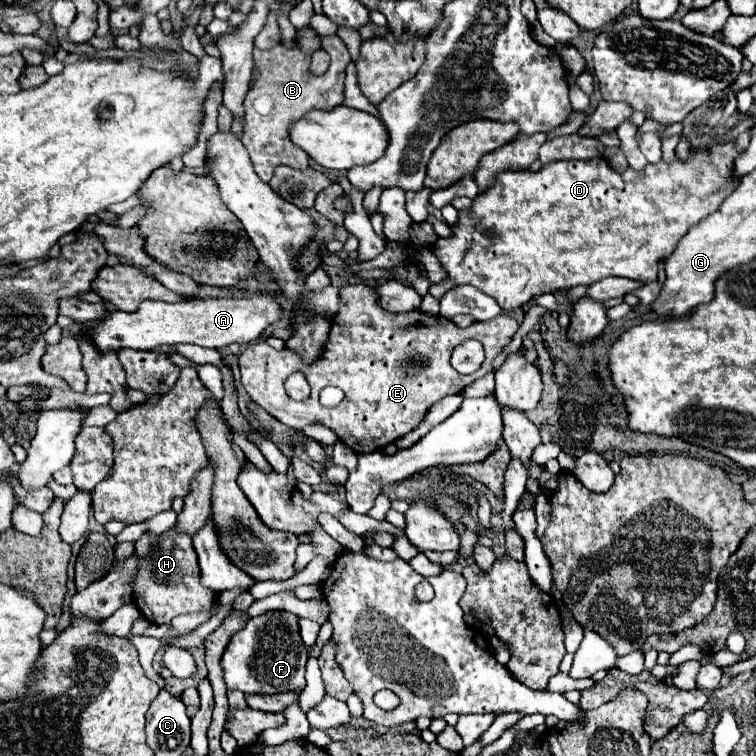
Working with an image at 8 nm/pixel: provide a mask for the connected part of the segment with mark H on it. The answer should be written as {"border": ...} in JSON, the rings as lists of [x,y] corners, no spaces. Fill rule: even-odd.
{"border":[[[165,531],[159,537],[155,537],[155,533],[145,533],[135,543],[135,553],[141,557],[135,583],[135,605],[151,623],[157,625],[157,621],[171,621],[181,613],[209,609],[217,599],[215,591],[209,591],[199,583],[197,553],[191,545],[191,537],[173,531]]]}

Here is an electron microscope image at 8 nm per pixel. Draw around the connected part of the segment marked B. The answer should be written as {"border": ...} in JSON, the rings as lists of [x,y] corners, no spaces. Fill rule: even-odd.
{"border":[[[337,35],[321,37],[321,41],[323,41],[323,49],[331,55],[331,65],[329,65],[327,73],[323,73],[321,77],[313,77],[309,73],[311,59],[307,55],[303,55],[297,47],[289,51],[283,45],[275,45],[269,51],[255,49],[255,53],[253,53],[255,69],[261,75],[253,83],[253,87],[245,99],[245,123],[243,123],[241,143],[249,151],[255,173],[265,183],[269,183],[277,165],[289,165],[295,169],[309,167],[309,155],[301,147],[297,147],[289,137],[291,125],[297,123],[297,119],[303,119],[313,109],[331,111],[333,107],[341,105],[341,101],[343,101],[345,67],[351,61],[349,51]]]}

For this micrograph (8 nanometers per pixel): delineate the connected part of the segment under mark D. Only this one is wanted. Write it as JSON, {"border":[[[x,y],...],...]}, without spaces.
{"border":[[[729,141],[729,143],[717,143],[717,145],[709,145],[705,149],[689,149],[689,155],[687,159],[681,159],[681,157],[675,157],[671,163],[667,161],[659,161],[659,163],[649,163],[645,169],[641,171],[635,171],[631,167],[627,167],[623,173],[617,173],[611,169],[611,165],[607,163],[605,157],[593,157],[593,159],[587,159],[587,161],[553,161],[549,165],[543,165],[541,171],[533,173],[533,171],[507,171],[507,173],[501,173],[497,175],[497,181],[495,185],[489,189],[489,191],[481,191],[477,195],[477,199],[473,201],[473,207],[471,211],[467,213],[459,213],[459,225],[453,229],[453,235],[449,239],[439,239],[435,245],[433,245],[433,253],[439,257],[441,265],[445,267],[449,279],[445,283],[439,283],[439,285],[431,285],[429,293],[435,297],[435,299],[441,299],[441,295],[451,289],[451,287],[457,287],[457,285],[473,285],[477,287],[479,291],[487,293],[489,297],[493,297],[499,307],[503,311],[511,311],[511,309],[517,309],[521,305],[525,305],[529,299],[533,297],[539,297],[543,293],[555,293],[559,289],[571,289],[571,287],[577,287],[577,285],[591,285],[595,283],[597,279],[603,279],[603,277],[609,277],[609,275],[617,275],[617,277],[627,277],[631,281],[639,281],[639,283],[651,283],[651,281],[657,281],[657,271],[659,271],[659,263],[665,261],[677,247],[677,241],[689,231],[689,227],[693,223],[697,223],[703,215],[709,215],[713,213],[719,203],[739,185],[739,179],[735,177],[735,165],[733,165],[733,159],[737,159],[741,155],[741,151],[735,147],[735,141]]]}

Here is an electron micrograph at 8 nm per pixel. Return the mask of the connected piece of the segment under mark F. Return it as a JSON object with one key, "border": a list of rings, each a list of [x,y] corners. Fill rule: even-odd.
{"border":[[[267,611],[249,619],[247,625],[231,637],[221,655],[227,689],[243,691],[245,695],[273,695],[305,689],[307,647],[301,641],[297,621],[299,617],[287,611]]]}

